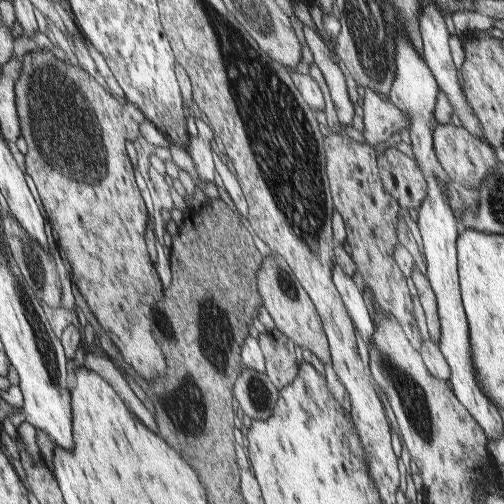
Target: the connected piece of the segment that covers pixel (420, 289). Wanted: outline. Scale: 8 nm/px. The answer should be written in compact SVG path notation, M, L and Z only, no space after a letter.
M414 266L410 272L410 279L415 286L417 298L424 312L429 339L431 339L431 342L438 344L440 326L436 309L436 298L429 286L429 281L416 266Z

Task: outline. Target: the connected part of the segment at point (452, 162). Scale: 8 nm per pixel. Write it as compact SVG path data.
M435 124L433 128L433 152L437 162L441 164L444 175L454 183L460 184L467 190L479 190L479 184L485 180L489 170L495 166L493 160L493 148L484 140L479 140L472 134L469 134L463 127L452 124Z

